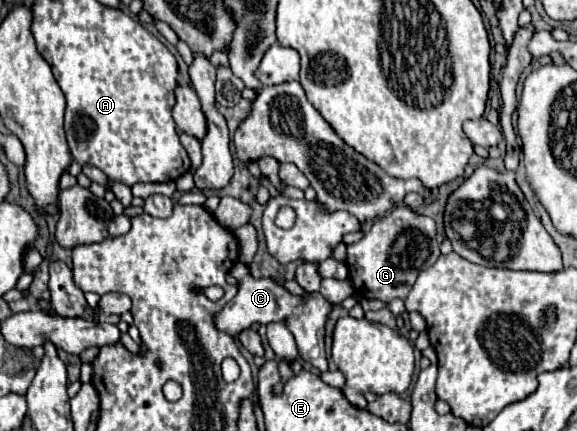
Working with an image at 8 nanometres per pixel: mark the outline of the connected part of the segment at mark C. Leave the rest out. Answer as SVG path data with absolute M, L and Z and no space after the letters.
M237 262L231 268L231 274L237 278L239 292L237 296L223 308L221 314L217 314L215 322L219 330L225 330L231 336L237 336L245 328L249 328L253 322L257 324L269 324L269 322L283 322L291 334L295 336L295 342L299 346L299 356L319 368L320 372L328 370L328 361L325 352L325 322L329 312L333 310L333 304L321 298L319 294L307 294L307 296L293 296L287 292L287 288L277 278L253 278L249 274L249 268L241 262Z

